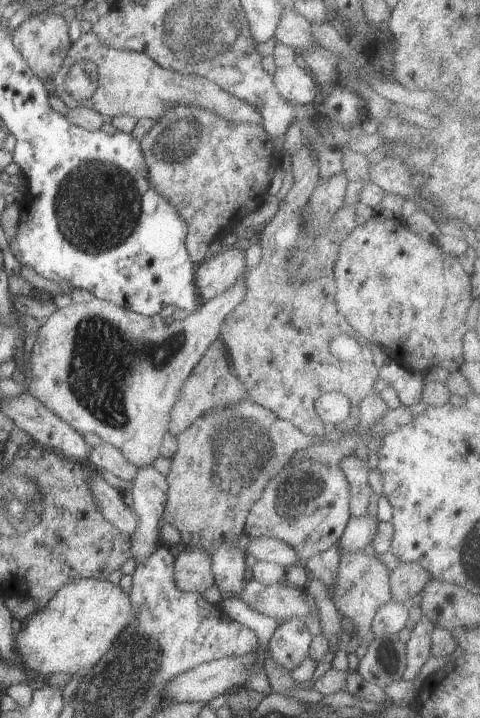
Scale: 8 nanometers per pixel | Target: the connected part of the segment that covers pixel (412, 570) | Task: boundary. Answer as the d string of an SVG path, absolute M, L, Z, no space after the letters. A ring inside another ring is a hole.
M400 562L389 576L392 600L406 604L432 580L425 568L416 562Z

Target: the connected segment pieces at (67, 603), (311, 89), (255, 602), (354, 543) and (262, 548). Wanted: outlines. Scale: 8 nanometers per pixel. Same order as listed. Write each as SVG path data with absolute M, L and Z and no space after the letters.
M79 579L61 587L44 609L22 621L21 630L15 635L15 648L18 648L18 654L23 658L25 669L33 676L46 679L58 673L73 675L80 670L87 671L100 662L134 618L137 618L137 611L129 594L120 587L114 586L108 580Z
M296 64L277 68L273 75L275 91L283 101L306 105L318 102L320 88L307 69Z
M252 579L245 583L243 590L236 597L251 610L277 618L280 622L291 619L302 621L311 608L315 608L318 612L313 597L306 592L306 589L297 590L284 580L264 585Z
M366 514L362 517L352 517L338 541L339 550L342 553L363 552L364 548L374 541L378 524L380 524L378 519L372 519Z
M260 536L252 537L245 552L246 556L253 556L257 561L269 561L282 567L303 564L294 550L279 539Z

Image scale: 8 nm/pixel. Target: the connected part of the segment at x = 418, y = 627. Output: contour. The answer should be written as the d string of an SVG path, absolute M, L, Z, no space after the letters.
M424 615L420 622L415 624L411 633L406 633L406 669L403 673L404 681L414 681L419 675L422 666L430 659L431 637L435 629L435 622Z

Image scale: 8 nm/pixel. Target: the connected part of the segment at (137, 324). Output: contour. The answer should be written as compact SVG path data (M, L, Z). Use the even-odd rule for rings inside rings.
M245 276L234 284L227 292L209 299L202 301L200 306L195 312L188 314L187 318L175 320L170 325L166 325L161 318L160 314L155 316L145 316L139 313L131 312L127 308L117 306L112 302L94 298L92 302L88 303L74 303L69 301L66 306L59 306L56 312L48 319L42 321L42 326L38 330L38 338L30 352L29 360L29 385L26 392L30 394L36 401L39 401L47 410L56 414L63 422L66 422L73 430L76 430L80 435L88 434L89 432L98 435L104 443L109 443L111 446L118 448L124 459L131 463L136 469L151 466L158 458L160 453L160 446L162 446L163 436L169 432L172 408L178 401L180 392L182 391L184 382L188 376L194 371L196 364L206 355L206 350L221 337L221 325L224 323L226 316L230 311L243 302L245 293L247 292L245 286Z

